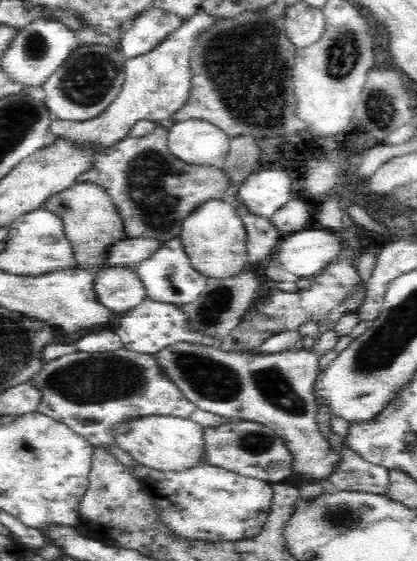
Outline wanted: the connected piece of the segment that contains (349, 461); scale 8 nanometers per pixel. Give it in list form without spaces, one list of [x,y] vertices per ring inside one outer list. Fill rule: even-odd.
[[[342,448],[345,452],[344,464],[330,478],[332,489],[337,492],[368,492],[380,496],[387,495],[390,490],[390,471],[381,466],[370,466],[358,459],[356,455]]]

